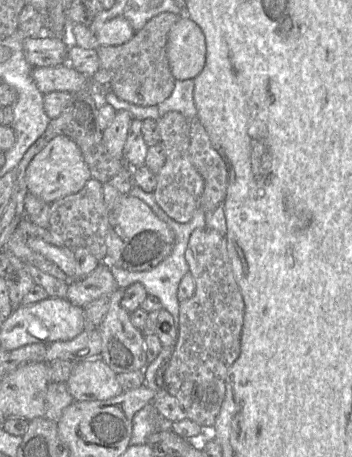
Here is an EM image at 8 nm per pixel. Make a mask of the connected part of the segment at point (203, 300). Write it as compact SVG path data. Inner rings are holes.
M208 227L194 230L185 251L185 259L195 282L195 291L191 298L180 302L178 339L164 371L164 388L177 399L187 419L197 423L205 431L211 431L225 398L227 371L240 355L244 301L233 275L226 236Z

